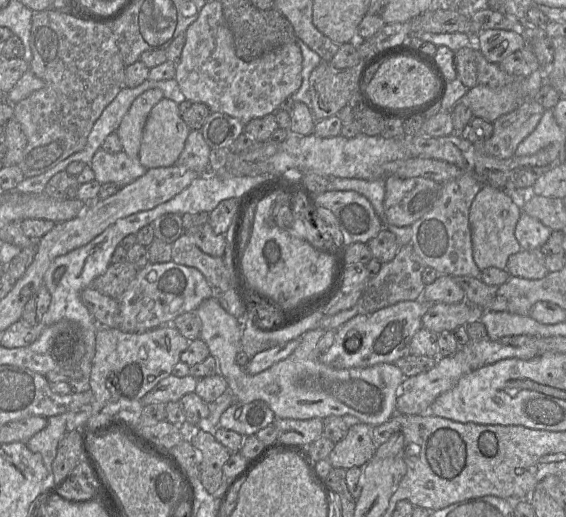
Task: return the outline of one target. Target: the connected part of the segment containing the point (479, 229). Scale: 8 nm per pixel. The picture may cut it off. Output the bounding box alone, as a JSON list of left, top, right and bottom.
[469,184,521,270]

